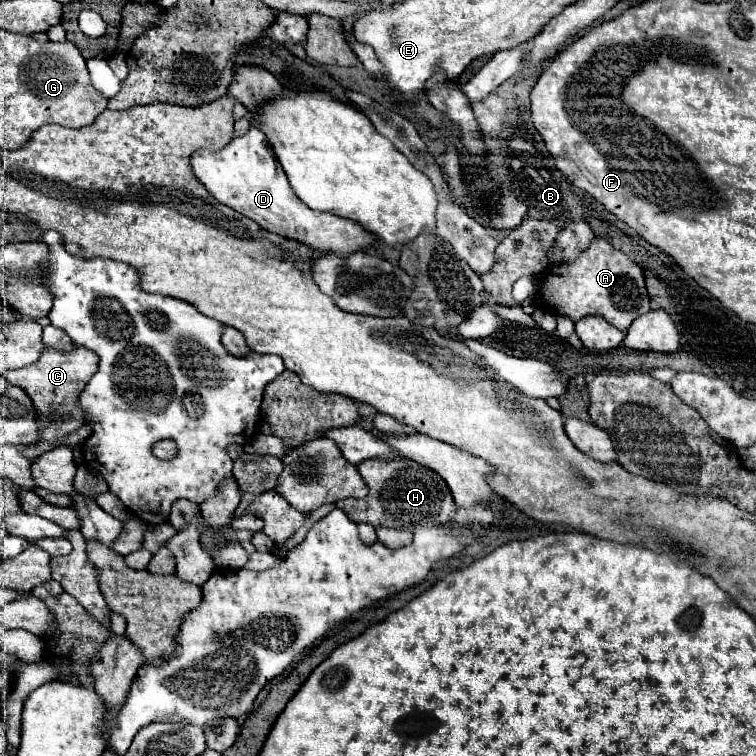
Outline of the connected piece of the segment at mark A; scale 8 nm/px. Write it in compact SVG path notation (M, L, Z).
M595 237L575 261L547 267L545 273L539 275L539 281L539 301L553 313L569 317L573 323L587 315L601 315L607 323L625 331L639 315L649 311L643 269L603 237Z

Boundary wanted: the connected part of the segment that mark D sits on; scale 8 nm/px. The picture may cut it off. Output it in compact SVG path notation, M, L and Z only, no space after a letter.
M251 127L241 137L233 137L231 143L221 149L201 147L193 151L191 167L195 177L219 203L243 213L271 233L297 239L319 251L335 251L339 255L355 253L373 243L373 235L361 229L359 223L309 209L293 193L281 163L275 159L271 145L267 143L265 133L257 127Z

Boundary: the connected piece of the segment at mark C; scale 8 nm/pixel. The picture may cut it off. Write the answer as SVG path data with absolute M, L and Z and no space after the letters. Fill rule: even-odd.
M45 345L41 357L33 365L7 373L7 379L13 385L21 387L33 401L37 413L37 425L39 425L37 443L61 441L85 425L83 409L79 407L79 395L89 383L89 379L93 377L93 373L97 371L97 365L99 365L99 357L81 345L75 345L71 351L55 351L53 347Z

